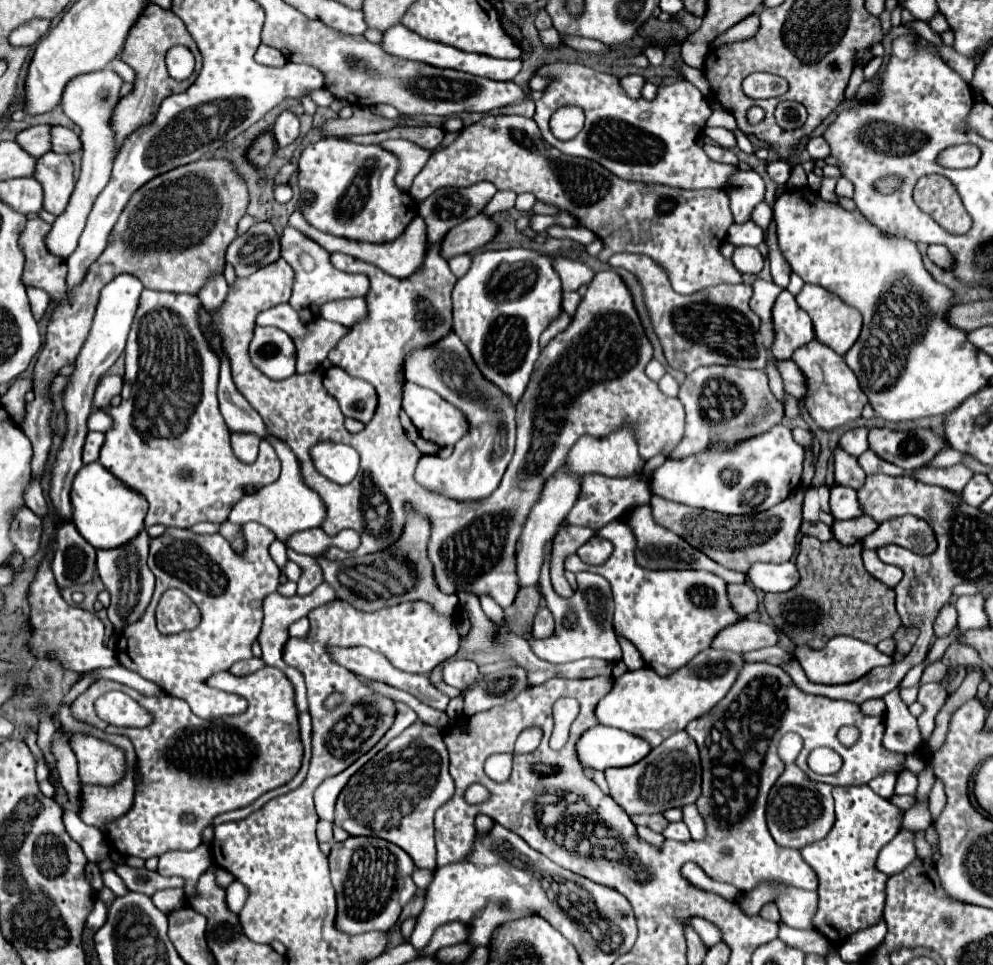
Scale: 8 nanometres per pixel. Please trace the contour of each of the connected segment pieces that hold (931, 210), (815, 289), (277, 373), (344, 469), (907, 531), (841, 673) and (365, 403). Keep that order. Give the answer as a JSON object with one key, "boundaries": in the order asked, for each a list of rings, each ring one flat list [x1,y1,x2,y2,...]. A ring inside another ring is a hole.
{"boundaries":[[[923,176,915,186,915,202,941,228,951,234,967,234,971,218,965,212,957,190,945,176]],[[805,284,803,290,797,294,797,304,811,316,815,338,819,342,827,344,829,348,833,348,837,354,843,356,855,344,855,340,859,338,861,324,863,324,861,314,855,308,847,306,845,302,841,302,835,294,829,294,829,290,823,290,821,286]],[[257,326,249,344,249,358,271,380,285,380,295,374,295,346,279,328]],[[319,444,310,454,315,468,337,484,349,484,359,470,359,454,345,444]],[[917,516,891,518,861,542,863,550,877,550,885,544,899,544,917,554,929,554,937,546,933,530]],[[835,636,821,650,811,650,809,646,797,646,793,650,793,654,799,660,801,668,805,670,807,678,817,684,847,684,847,682,853,682,853,680,865,676,871,668,893,664,891,656,879,652,873,644,861,642,851,636]],[[341,368,327,370,323,384,327,392,337,398,343,416,363,422,363,414,371,414,377,408,377,394,373,386,367,386,367,382,359,378,351,378,347,372,341,372]]]}

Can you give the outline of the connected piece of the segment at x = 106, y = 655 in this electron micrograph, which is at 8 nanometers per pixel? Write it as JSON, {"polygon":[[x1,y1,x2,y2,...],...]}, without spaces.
{"polygon":[[45,550,45,556,35,572,33,582,27,590,27,602,29,602,29,638,27,646,35,658,49,658,57,664,61,664,65,670,71,672,89,672,95,668,109,668,115,666,115,652,107,648,105,644,105,628,103,622,87,610,69,606,57,588,57,582,51,572,51,552]]}

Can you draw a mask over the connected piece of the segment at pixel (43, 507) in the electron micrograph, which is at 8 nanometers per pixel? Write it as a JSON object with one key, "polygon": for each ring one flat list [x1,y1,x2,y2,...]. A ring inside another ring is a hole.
{"polygon":[[31,478,25,492,23,492,23,498,25,498,25,506,31,508,37,516,45,516,49,514,49,506,43,498,43,492,41,492,41,486,39,486,39,480]]}

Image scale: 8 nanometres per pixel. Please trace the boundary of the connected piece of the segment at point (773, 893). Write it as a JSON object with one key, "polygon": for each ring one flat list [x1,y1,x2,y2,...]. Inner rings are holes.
{"polygon":[[757,886,755,892,743,894,739,906,747,916,759,916,761,906,775,902,781,912,781,920,797,930,813,930,813,916,817,912,817,892,795,890,787,886]]}

